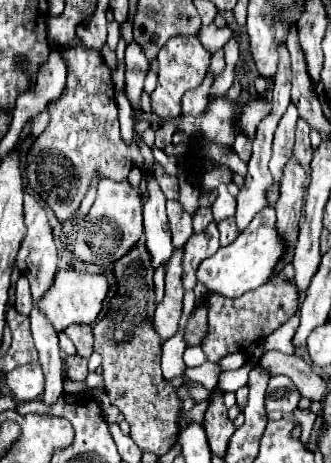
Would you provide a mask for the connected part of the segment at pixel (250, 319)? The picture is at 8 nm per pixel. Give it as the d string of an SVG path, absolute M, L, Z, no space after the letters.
M286 264L278 272L276 280L270 280L268 284L238 296L236 300L228 300L224 296L216 296L214 292L210 292L208 294L208 332L200 348L204 350L208 361L217 363L220 356L246 350L252 342L264 340L278 326L282 326L290 316L294 316L296 308L298 308L298 294L294 286L294 268L290 264Z

